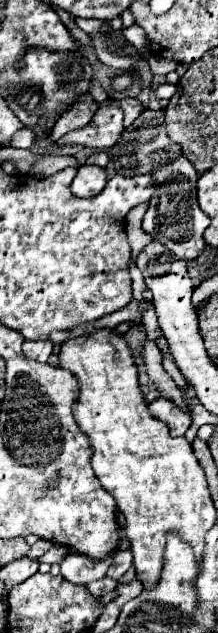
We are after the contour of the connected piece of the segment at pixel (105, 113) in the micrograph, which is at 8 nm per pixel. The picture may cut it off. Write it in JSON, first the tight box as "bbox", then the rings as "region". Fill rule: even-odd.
{"bbox":[56,105,124,149],"region":[[[108,105],[108,107],[100,107],[96,111],[92,123],[88,123],[82,129],[66,133],[60,141],[56,141],[56,145],[78,143],[78,145],[84,145],[84,147],[108,149],[118,141],[122,129],[124,129],[122,111],[116,105]]]}

